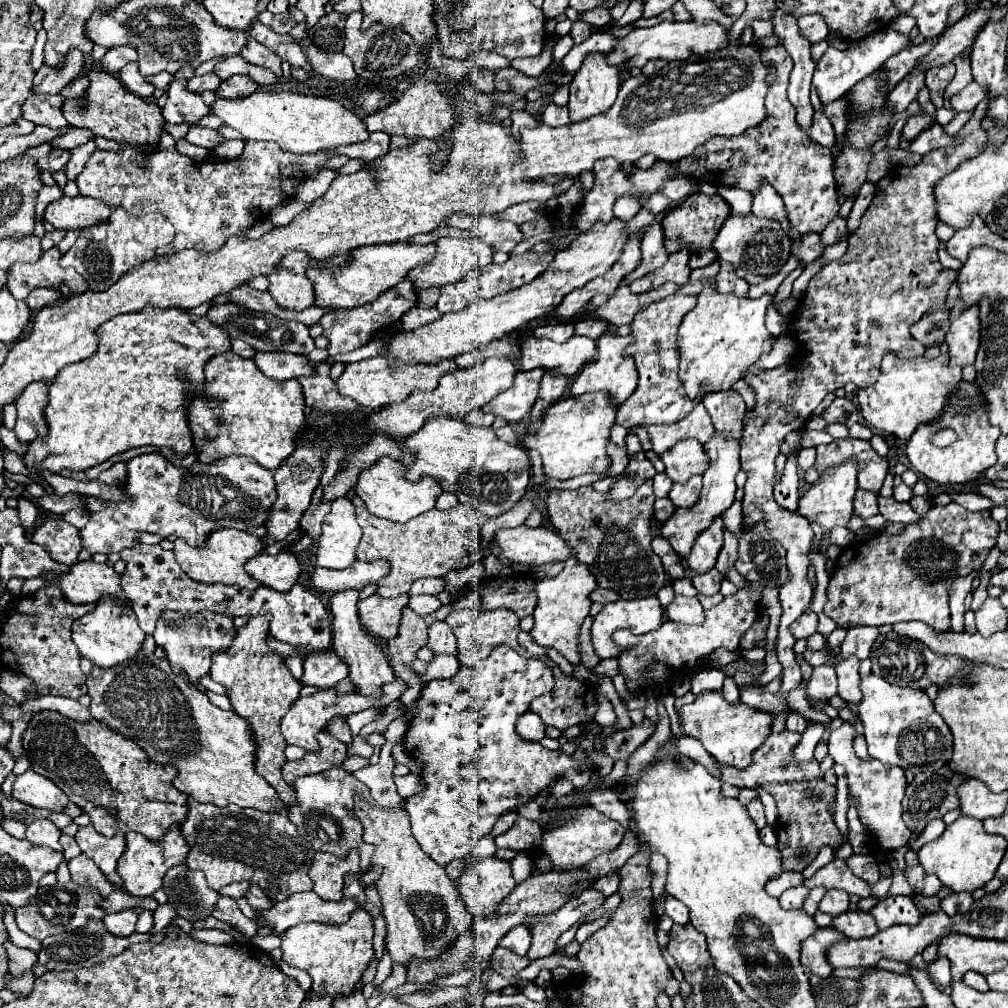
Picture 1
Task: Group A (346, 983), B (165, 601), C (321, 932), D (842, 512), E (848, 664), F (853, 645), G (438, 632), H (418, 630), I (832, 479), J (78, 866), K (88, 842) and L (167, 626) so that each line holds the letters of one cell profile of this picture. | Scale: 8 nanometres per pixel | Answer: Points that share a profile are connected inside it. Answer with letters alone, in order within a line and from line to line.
A C
B
D I
E
F
G
H
J
K
L

